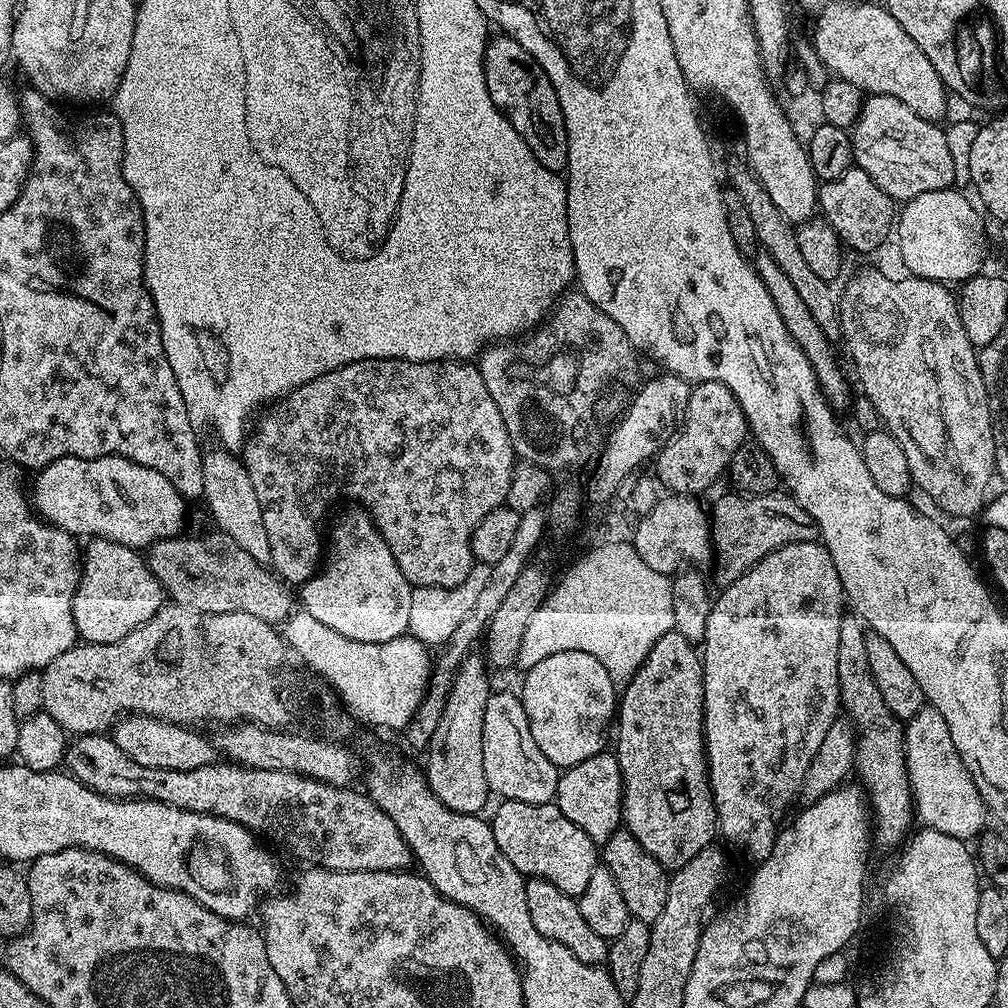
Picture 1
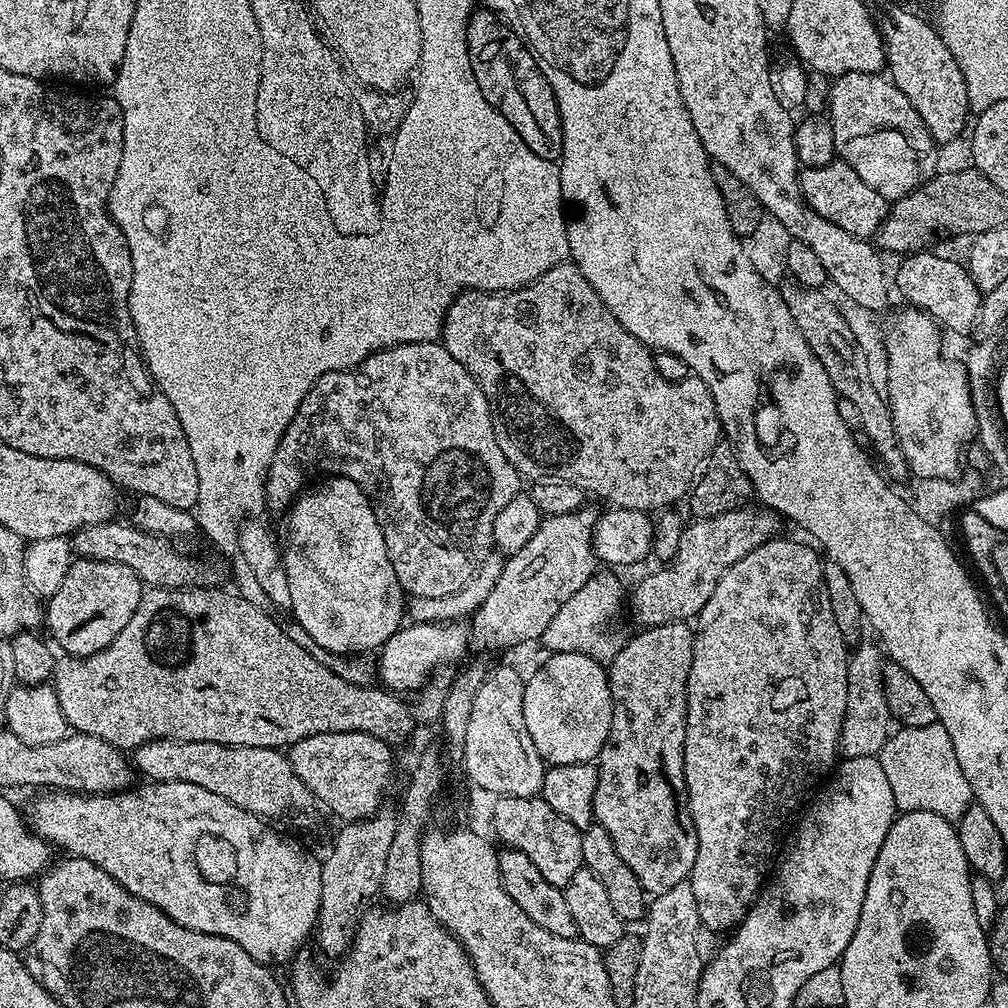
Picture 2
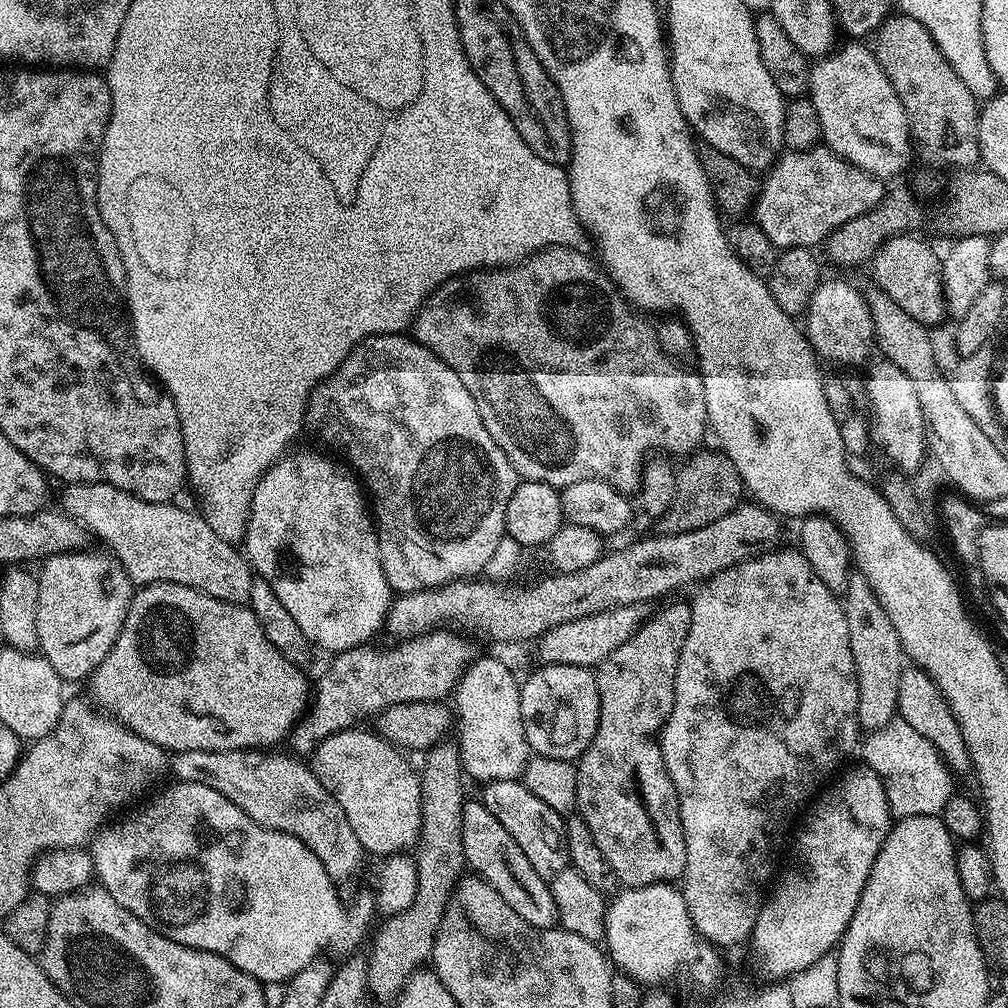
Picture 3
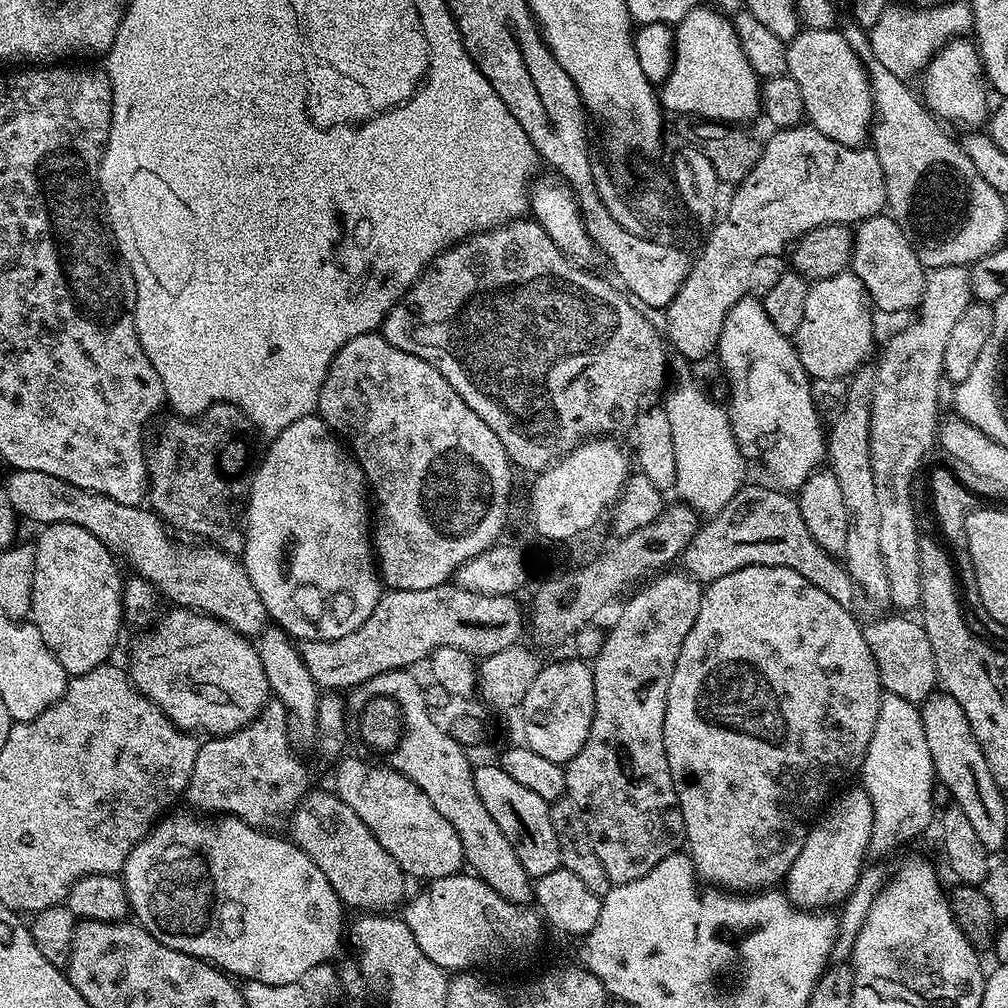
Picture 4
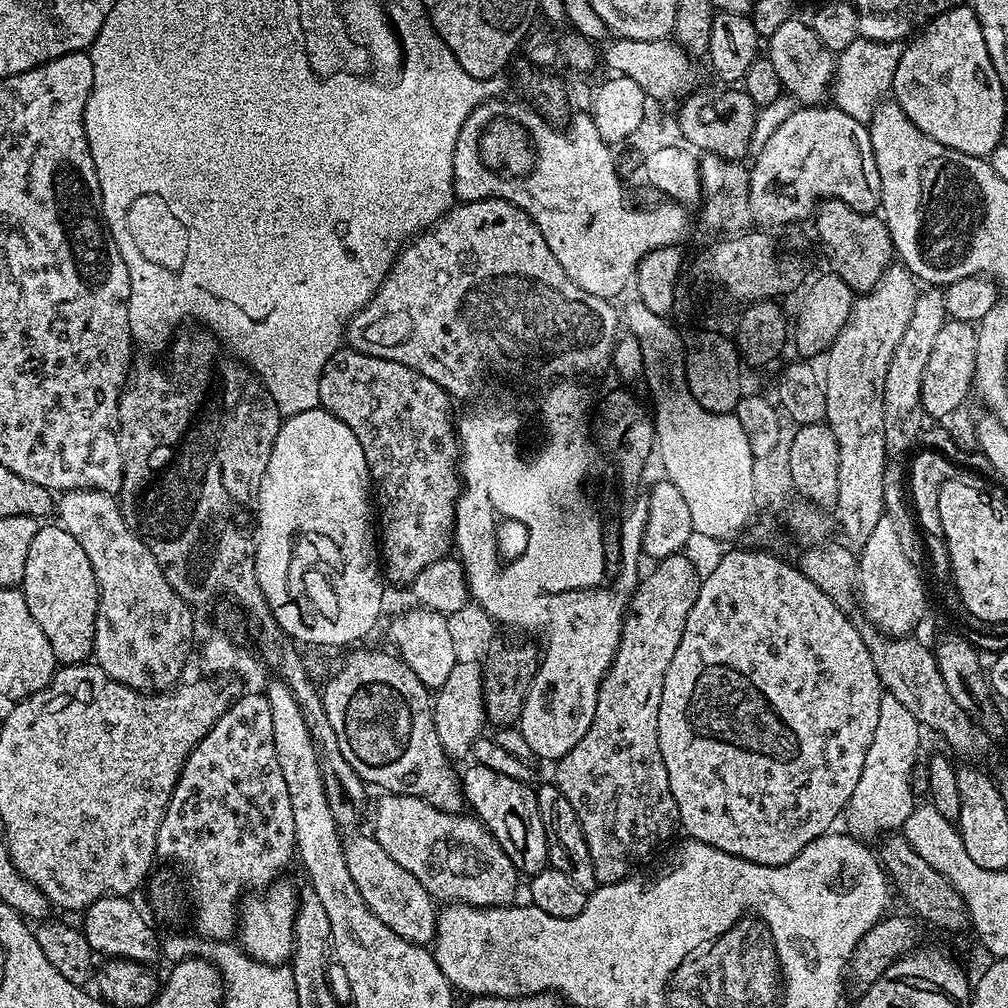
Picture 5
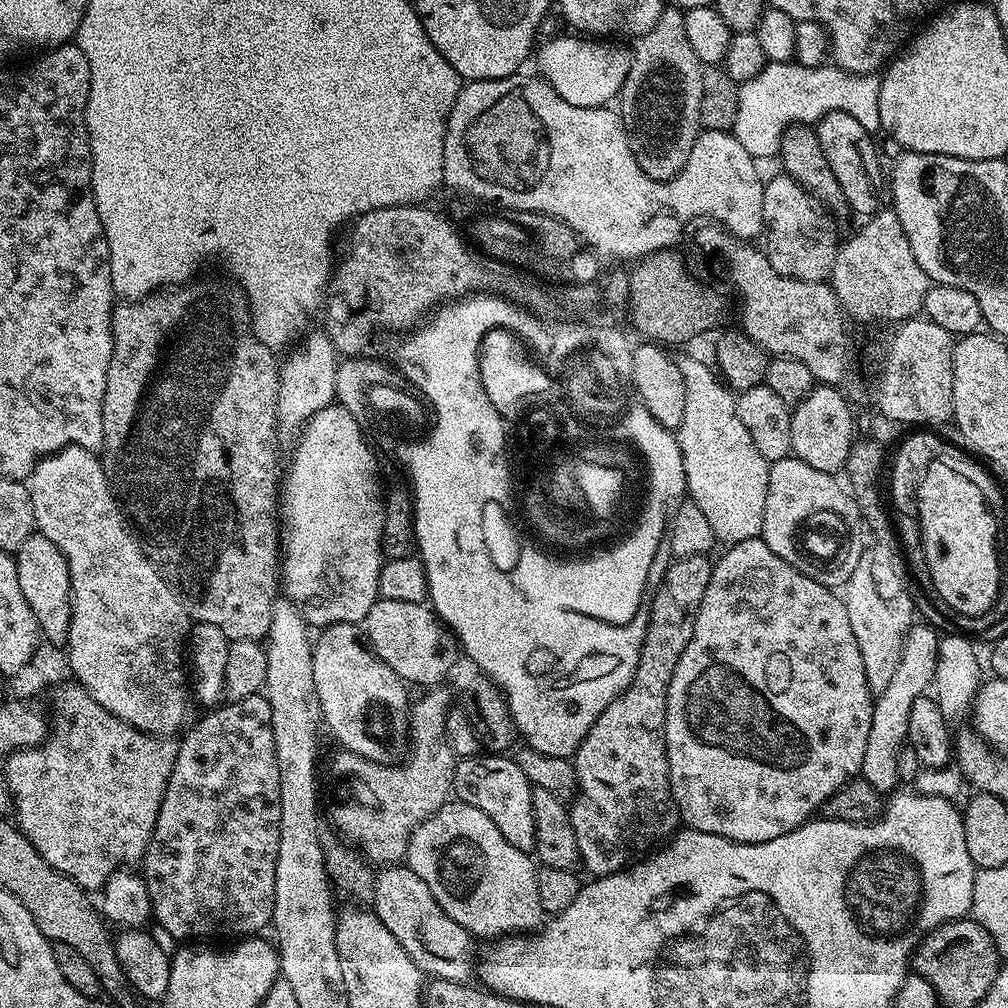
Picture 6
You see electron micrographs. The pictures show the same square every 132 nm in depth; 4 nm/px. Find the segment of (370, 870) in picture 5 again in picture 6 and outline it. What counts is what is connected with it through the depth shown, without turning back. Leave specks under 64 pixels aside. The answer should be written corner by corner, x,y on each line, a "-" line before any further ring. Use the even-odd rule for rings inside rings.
403,863
381,867
374,876
370,904
382,926
402,942
402,950
410,954
425,977
455,984
467,984
473,979
478,968
474,956
472,960
474,938
438,906
430,886
426,886
412,868

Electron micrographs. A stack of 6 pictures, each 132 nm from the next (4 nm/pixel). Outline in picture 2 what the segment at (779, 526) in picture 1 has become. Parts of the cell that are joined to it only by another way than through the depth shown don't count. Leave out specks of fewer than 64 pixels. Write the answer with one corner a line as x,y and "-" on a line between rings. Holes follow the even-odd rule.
745,506
735,508
726,514
717,516
706,516
693,519
693,524
689,523
684,529
681,541
678,543
678,552
674,555
671,563
667,566
657,567
657,572
652,572
649,576
644,576
636,584
636,589
630,592
630,612
636,615
636,620
644,628
653,628
663,624
679,624
681,622
695,621
699,616
702,606
710,602
710,594
714,594
714,586
722,578
722,574
734,562
746,558
750,550
758,550
768,540
777,535
776,527
782,524
781,517
777,513
763,507

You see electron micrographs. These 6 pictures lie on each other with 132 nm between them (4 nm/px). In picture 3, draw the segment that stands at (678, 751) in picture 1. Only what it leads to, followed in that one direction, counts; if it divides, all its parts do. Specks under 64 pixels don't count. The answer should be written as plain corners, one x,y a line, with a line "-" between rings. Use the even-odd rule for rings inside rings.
691,603
668,604
665,608
653,611
648,619
641,624
636,631
610,658
606,658
595,669
594,675
598,686
598,698
600,699
600,721
596,727
594,738
590,746
578,758
576,773
578,774
578,802
576,807
578,815
590,826
590,834
594,834
594,842
598,842
598,850
606,857
606,862
614,870
614,874
620,879
621,885
628,888
644,888
647,884
662,884
665,882
676,882
683,877
686,866
686,842
684,841
684,831
682,830
682,818
680,817
680,807
678,806
678,794
674,790
674,782
670,782
670,774
662,762
658,737
660,730
670,718
670,710
674,706
674,678
678,670
678,658
682,654
682,646
686,642
686,634
690,634
690,614
692,613

